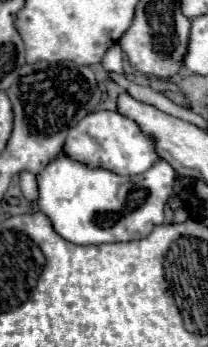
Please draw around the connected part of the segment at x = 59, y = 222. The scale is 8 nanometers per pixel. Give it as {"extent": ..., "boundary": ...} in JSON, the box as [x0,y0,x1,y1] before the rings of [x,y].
{"extent":[37,156,175,244],"boundary":[[[59,156],[37,174],[37,206],[51,220],[53,230],[73,244],[127,242],[129,236],[131,240],[141,240],[153,230],[153,226],[163,224],[161,210],[173,196],[175,178],[175,168],[163,158],[159,158],[145,174],[119,176]]]}

